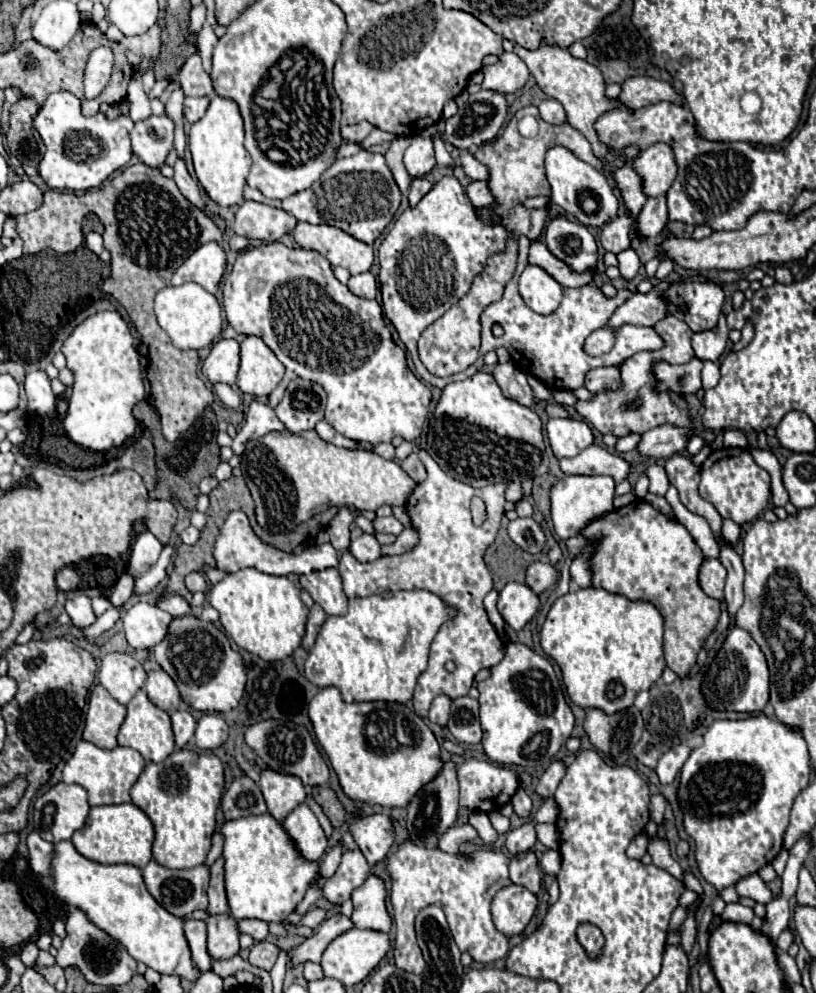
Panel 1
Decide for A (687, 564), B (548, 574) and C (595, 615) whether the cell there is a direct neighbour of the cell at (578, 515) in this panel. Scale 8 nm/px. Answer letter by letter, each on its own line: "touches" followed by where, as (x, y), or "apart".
A: touches (588, 523)
B: apart
C: apart

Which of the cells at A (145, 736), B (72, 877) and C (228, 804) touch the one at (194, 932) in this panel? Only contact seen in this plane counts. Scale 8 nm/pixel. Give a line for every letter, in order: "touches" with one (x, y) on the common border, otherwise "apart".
A: apart
B: touches (188, 945)
C: apart

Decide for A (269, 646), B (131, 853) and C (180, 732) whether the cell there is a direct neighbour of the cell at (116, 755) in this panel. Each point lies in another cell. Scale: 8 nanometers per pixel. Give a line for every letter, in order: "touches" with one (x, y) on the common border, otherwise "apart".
A: apart
B: touches (111, 804)
C: apart

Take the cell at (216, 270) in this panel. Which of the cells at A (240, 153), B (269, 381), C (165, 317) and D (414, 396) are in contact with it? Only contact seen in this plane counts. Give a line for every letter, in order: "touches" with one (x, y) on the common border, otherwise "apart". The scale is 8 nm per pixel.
A: apart
B: apart
C: touches (196, 283)
D: touches (222, 280)

